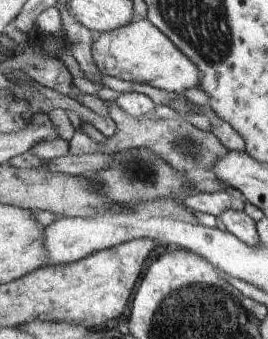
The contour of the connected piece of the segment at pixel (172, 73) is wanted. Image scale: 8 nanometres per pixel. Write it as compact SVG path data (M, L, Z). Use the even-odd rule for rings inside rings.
M137 17L126 26L96 34L92 53L96 67L102 74L122 81L146 84L176 94L182 94L190 88L199 88L202 82L202 70L148 18Z

